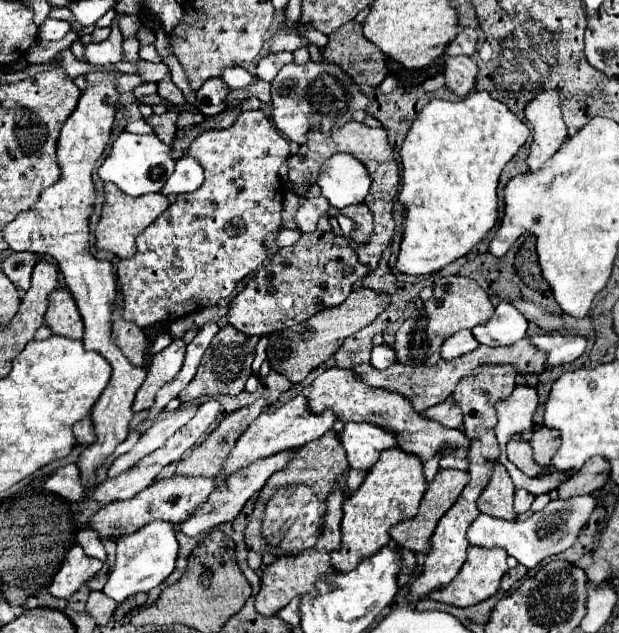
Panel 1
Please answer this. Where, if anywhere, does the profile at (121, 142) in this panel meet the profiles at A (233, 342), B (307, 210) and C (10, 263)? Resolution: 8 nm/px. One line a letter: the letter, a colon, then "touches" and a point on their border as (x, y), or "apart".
A: apart
B: apart
C: apart

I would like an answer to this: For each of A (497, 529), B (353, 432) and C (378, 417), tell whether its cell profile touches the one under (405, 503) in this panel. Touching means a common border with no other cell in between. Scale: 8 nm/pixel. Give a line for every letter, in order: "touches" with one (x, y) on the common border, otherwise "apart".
A: apart
B: touches (379, 456)
C: touches (410, 453)

